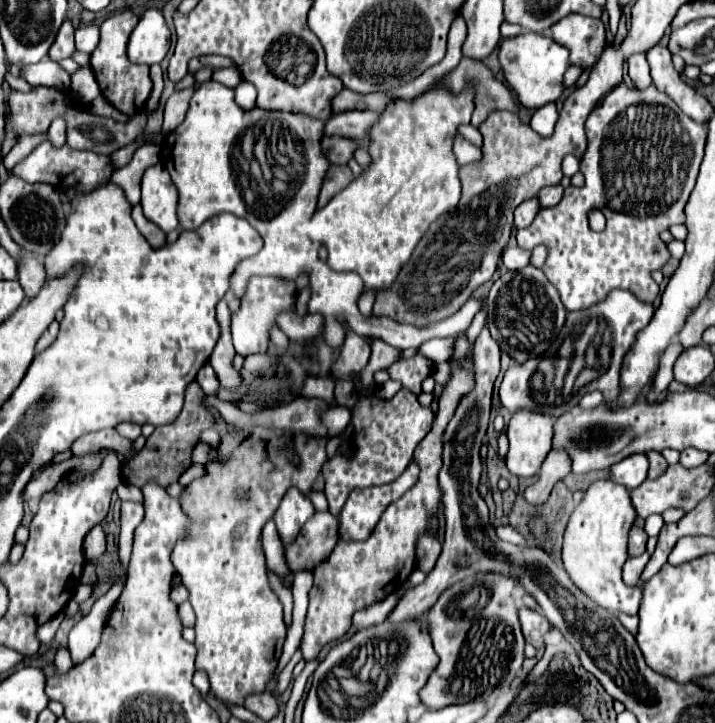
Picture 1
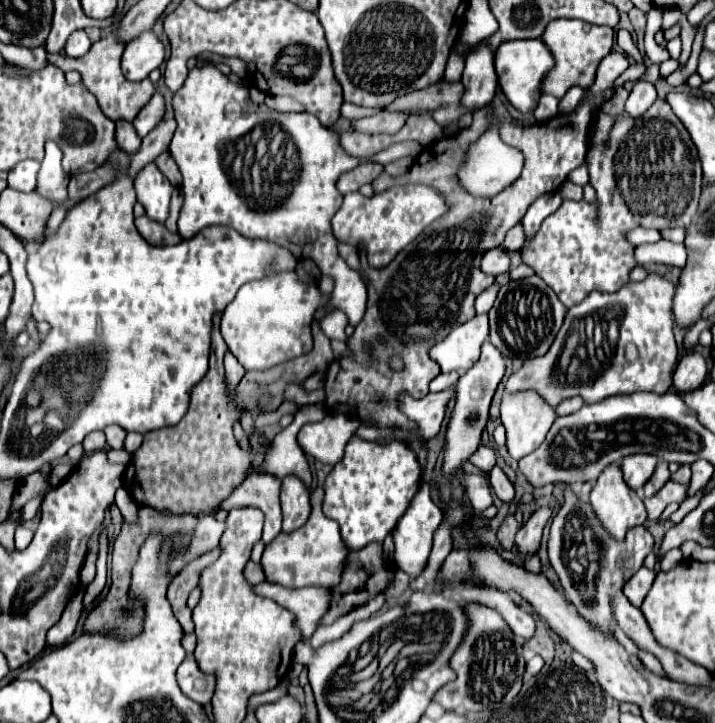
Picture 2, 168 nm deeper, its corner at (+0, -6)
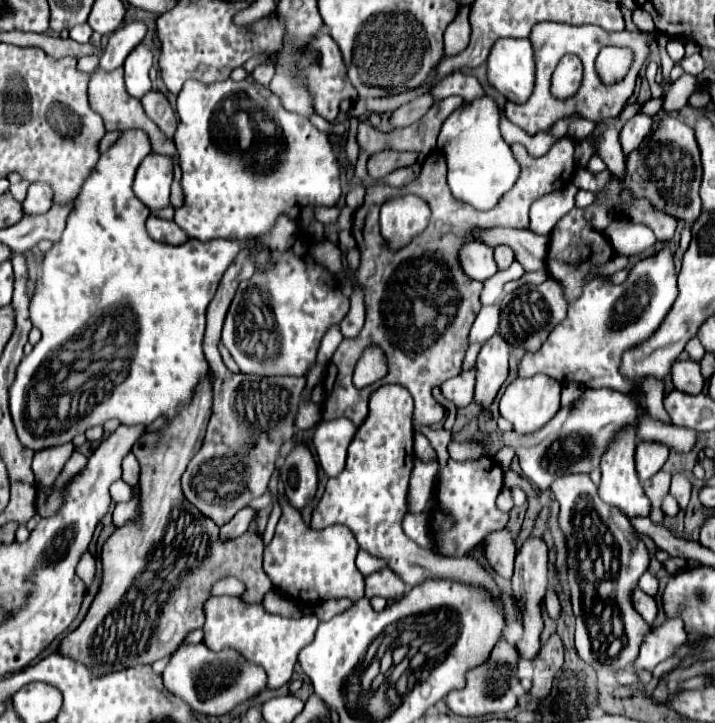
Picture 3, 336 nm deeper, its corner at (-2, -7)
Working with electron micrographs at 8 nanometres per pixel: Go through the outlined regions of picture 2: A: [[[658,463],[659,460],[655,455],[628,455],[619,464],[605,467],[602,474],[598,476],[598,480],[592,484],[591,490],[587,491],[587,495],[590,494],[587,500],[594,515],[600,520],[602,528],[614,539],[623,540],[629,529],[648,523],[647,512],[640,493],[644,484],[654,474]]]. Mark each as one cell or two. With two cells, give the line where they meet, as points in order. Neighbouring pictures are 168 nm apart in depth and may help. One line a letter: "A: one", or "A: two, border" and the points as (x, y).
A: two, border (619, 464), (623, 480), (639, 493)

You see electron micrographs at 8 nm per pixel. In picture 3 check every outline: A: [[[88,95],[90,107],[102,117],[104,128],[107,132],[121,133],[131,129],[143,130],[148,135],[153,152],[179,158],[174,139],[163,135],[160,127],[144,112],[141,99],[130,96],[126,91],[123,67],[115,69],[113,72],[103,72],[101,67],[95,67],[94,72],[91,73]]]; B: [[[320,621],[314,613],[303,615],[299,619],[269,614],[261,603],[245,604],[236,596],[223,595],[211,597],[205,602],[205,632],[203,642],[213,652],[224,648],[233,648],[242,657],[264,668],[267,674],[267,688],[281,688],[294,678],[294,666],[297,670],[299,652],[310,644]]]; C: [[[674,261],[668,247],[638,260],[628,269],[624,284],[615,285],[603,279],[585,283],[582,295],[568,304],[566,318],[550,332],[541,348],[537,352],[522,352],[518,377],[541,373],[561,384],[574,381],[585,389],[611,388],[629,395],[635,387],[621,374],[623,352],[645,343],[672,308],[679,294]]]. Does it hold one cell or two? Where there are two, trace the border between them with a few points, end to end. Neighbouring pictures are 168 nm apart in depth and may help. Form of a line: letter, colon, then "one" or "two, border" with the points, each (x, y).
A: one
B: one
C: one

